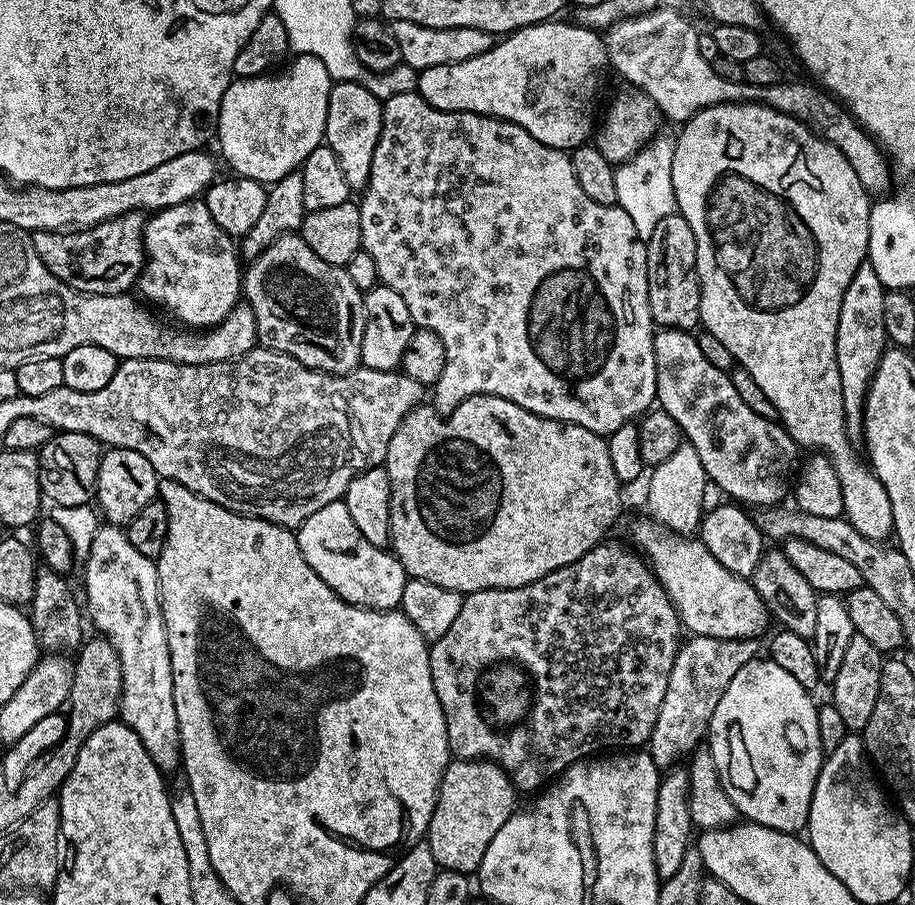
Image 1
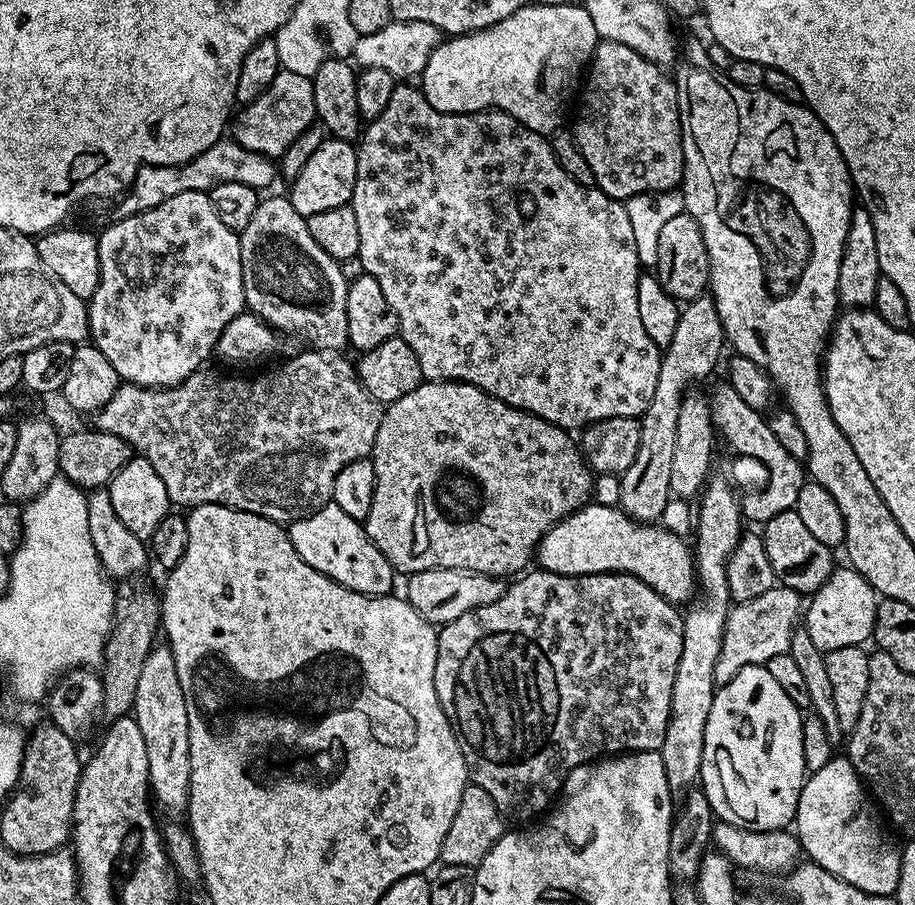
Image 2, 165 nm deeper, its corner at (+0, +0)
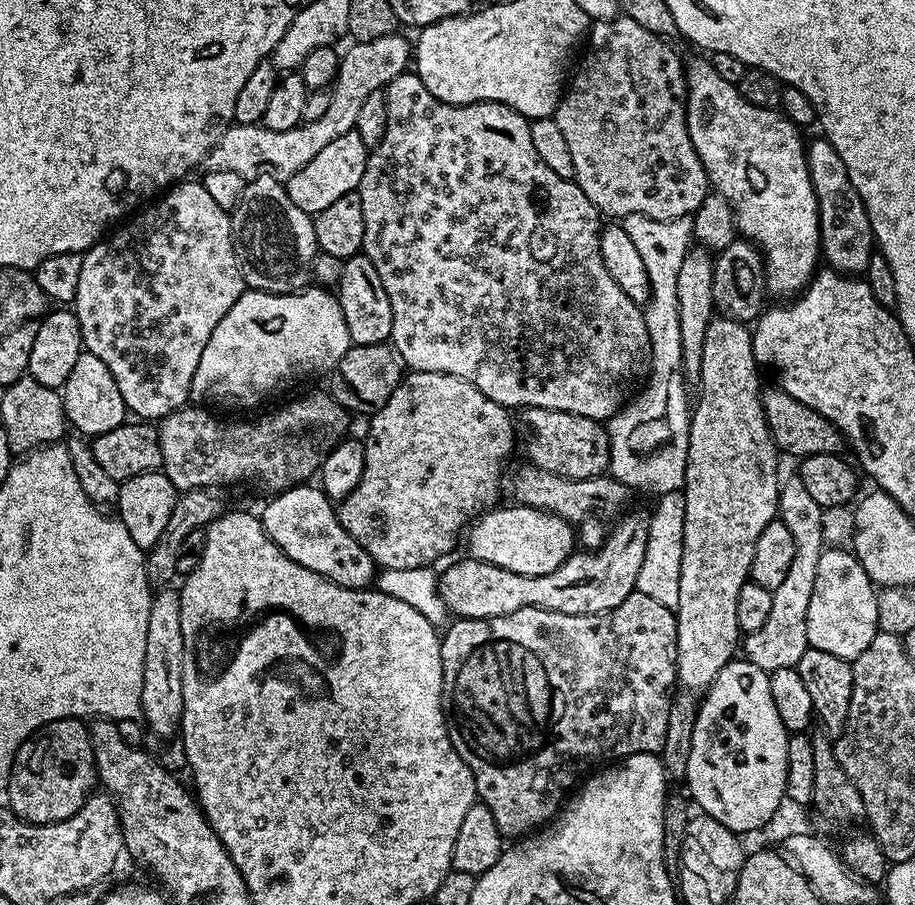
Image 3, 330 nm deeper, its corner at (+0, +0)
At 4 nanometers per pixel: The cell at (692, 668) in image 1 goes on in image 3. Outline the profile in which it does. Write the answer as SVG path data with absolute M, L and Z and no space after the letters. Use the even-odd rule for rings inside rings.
M799 478L785 479L780 490L778 518L794 534L794 562L790 562L790 574L782 581L782 586L773 592L774 607L770 618L759 630L747 633L742 640L742 652L755 668L766 674L783 668L795 668L808 646L806 638L806 610L810 610L810 594L814 594L814 577L818 575L818 558L824 553L826 543L823 538L824 509L814 502Z

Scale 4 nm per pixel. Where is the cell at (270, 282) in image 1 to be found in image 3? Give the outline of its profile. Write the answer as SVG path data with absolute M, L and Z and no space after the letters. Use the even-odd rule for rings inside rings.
M259 176L245 183L238 206L231 209L232 237L236 247L236 261L240 263L240 273L245 285L257 292L286 294L301 291L313 283L312 263L317 254L316 235L312 225L313 217L298 210L290 202L287 187L281 181L269 176Z

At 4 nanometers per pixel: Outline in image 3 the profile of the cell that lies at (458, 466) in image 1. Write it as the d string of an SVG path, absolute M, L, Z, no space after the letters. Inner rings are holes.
M409 371L400 381L400 385L390 394L386 406L382 410L371 413L372 425L368 428L368 436L363 437L366 466L362 470L362 482L350 490L350 494L339 501L338 515L340 524L370 554L372 563L381 569L414 570L435 565L435 560L440 560L456 544L456 539L461 539L462 533L471 525L477 516L489 511L497 503L496 495L500 492L500 463L512 452L512 439L518 436L514 427L514 416L509 409L503 408L498 402L486 398L482 390L478 390L470 382L458 378L454 374L438 374L437 372Z

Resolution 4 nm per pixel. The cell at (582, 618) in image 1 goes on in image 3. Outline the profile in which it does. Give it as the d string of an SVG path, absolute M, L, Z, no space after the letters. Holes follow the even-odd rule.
M634 591L628 595L626 602L622 602L622 606L614 606L614 610L598 614L579 616L578 614L562 614L545 608L523 608L514 610L514 614L502 614L498 618L482 618L481 620L456 618L451 622L452 625L449 623L443 629L440 642L442 674L444 675L444 710L450 725L448 730L450 742L454 750L458 750L462 762L470 766L474 774L479 803L485 804L490 814L494 814L494 822L501 836L523 838L533 830L547 825L559 813L570 789L581 779L580 772L587 773L589 769L601 762L612 762L630 754L639 752L656 754L661 751L666 739L674 689L678 684L676 679L676 655L678 654L676 614L673 609L667 608L662 602L656 602L646 594Z

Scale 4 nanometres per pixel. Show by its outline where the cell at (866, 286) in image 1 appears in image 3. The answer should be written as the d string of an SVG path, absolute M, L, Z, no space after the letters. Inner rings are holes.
M809 139L806 144L810 182L816 191L818 214L820 215L820 250L822 260L829 269L845 276L859 277L867 273L870 258L877 251L876 236L870 226L870 214L846 174L846 162L829 140Z

